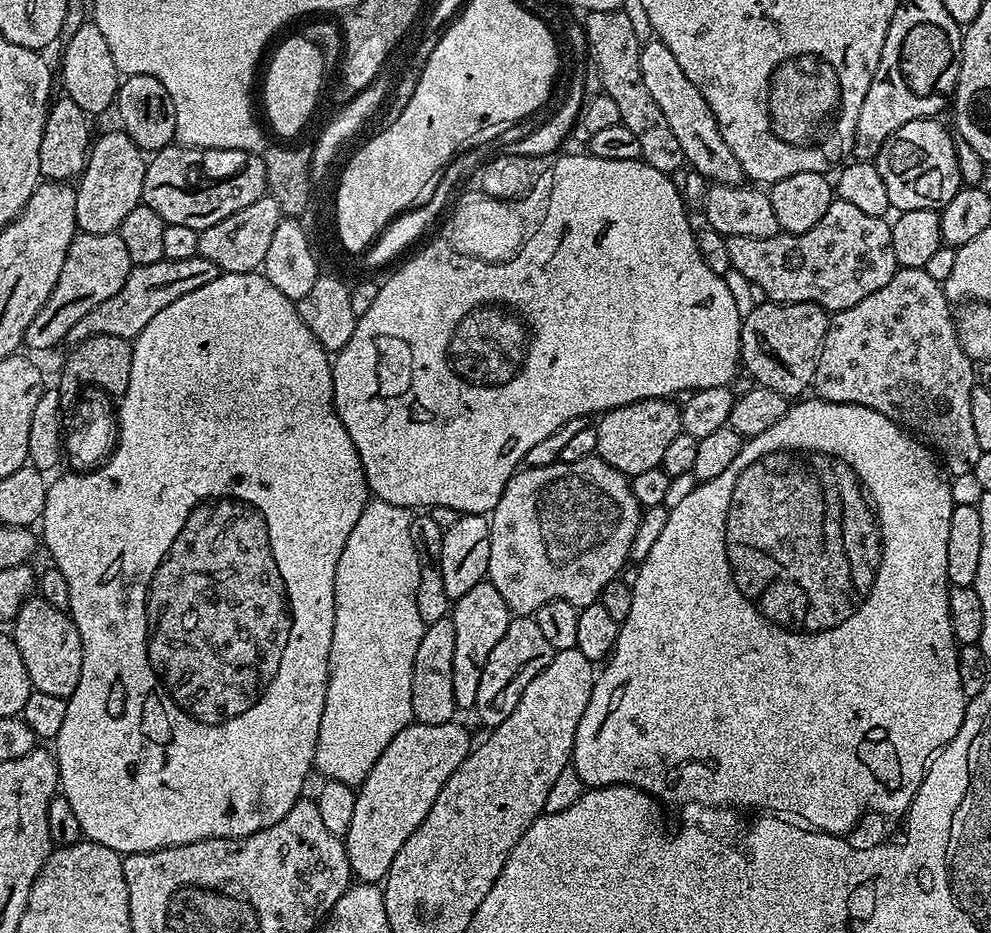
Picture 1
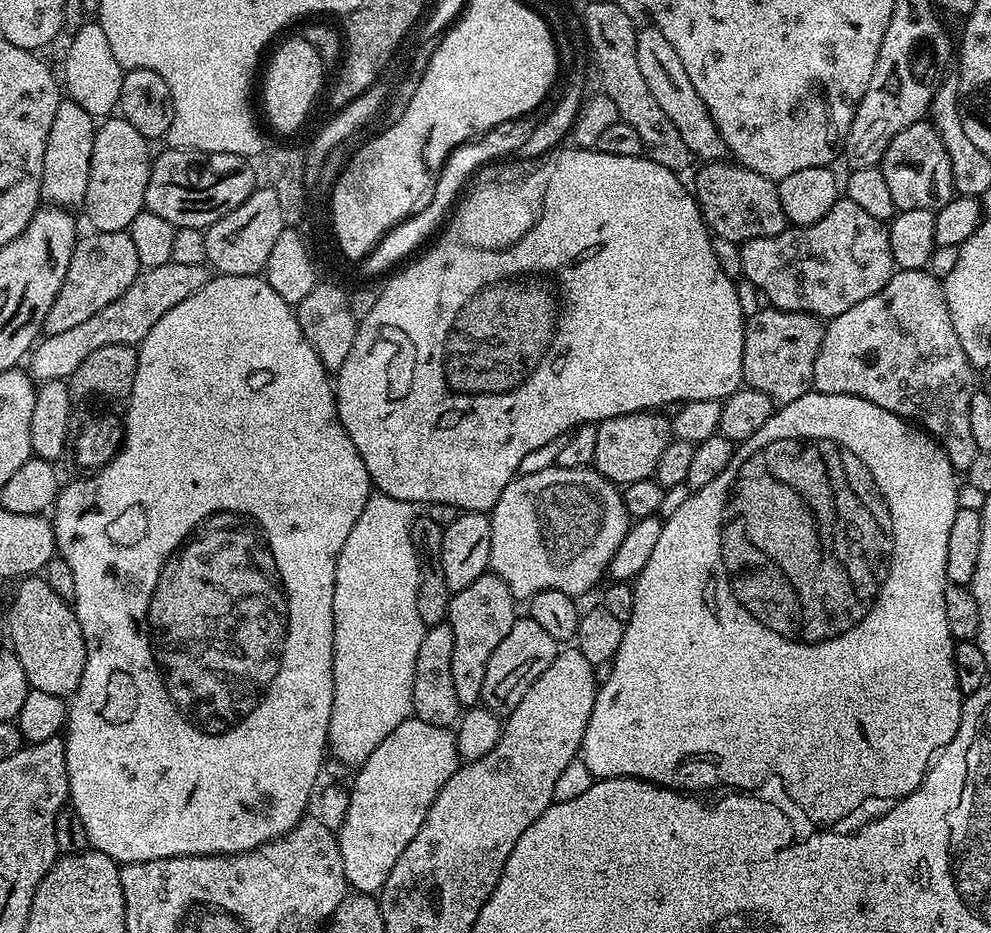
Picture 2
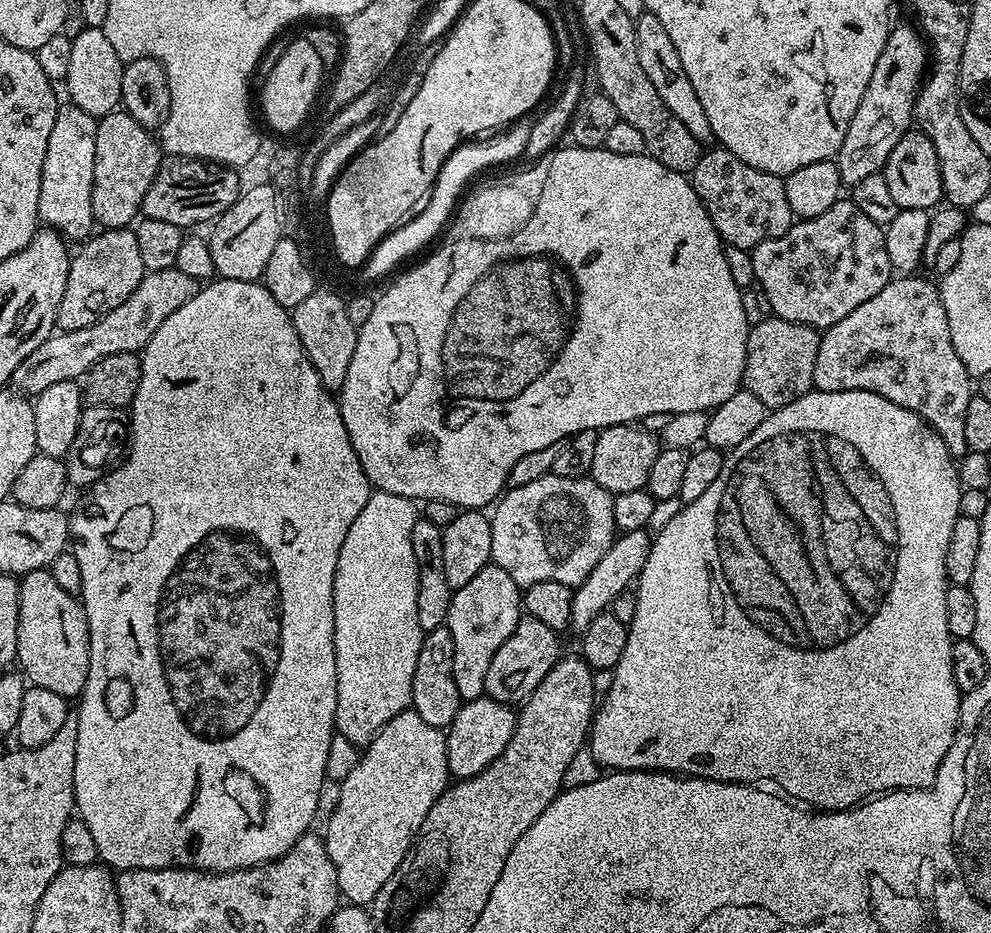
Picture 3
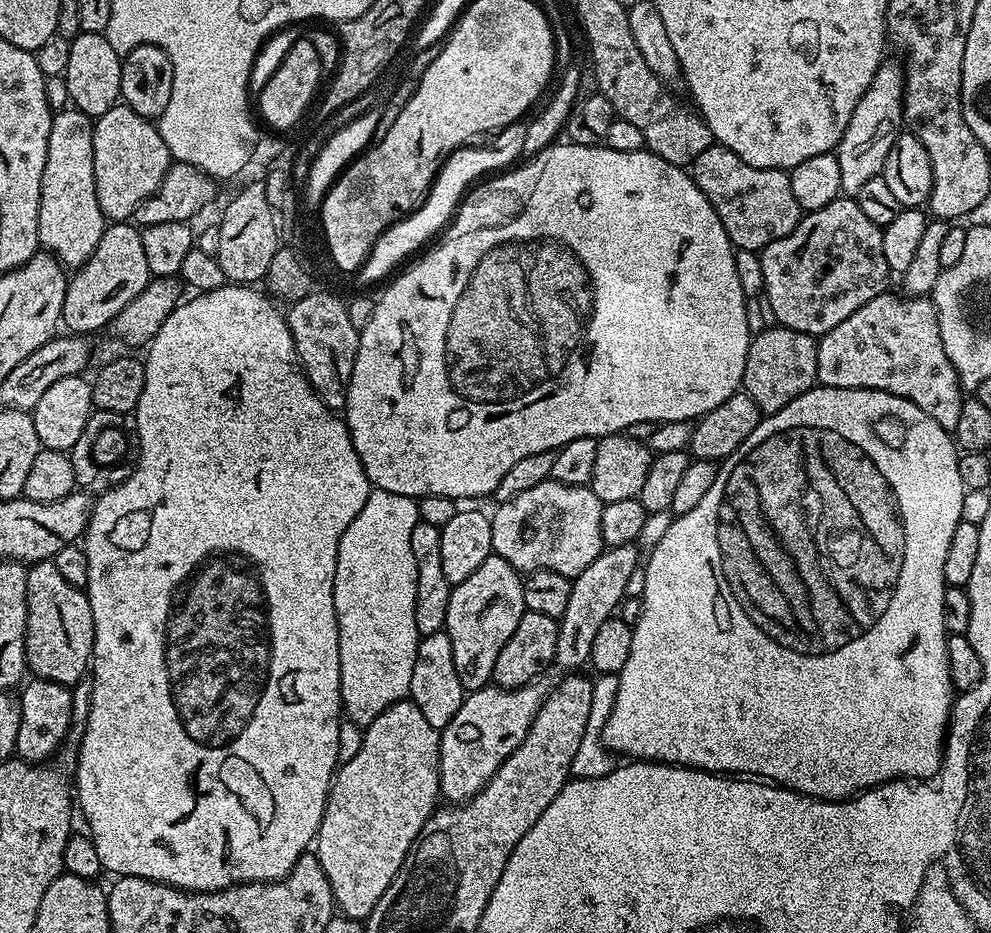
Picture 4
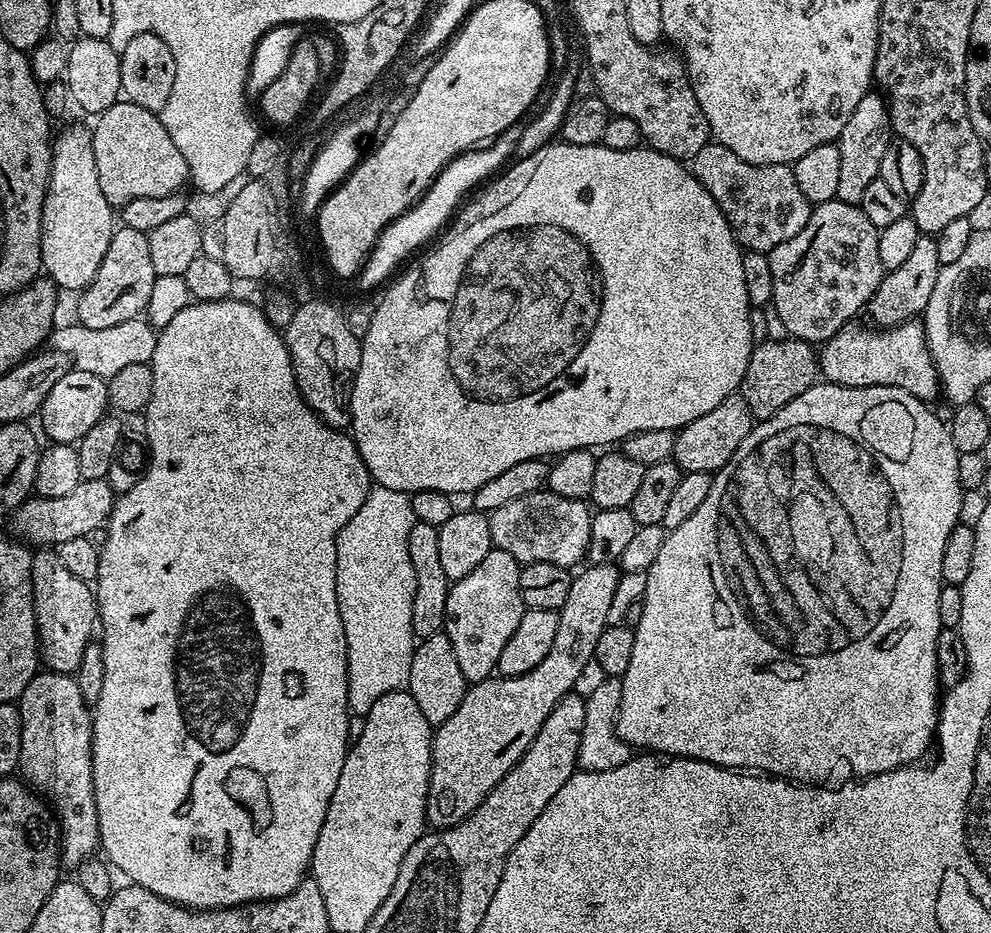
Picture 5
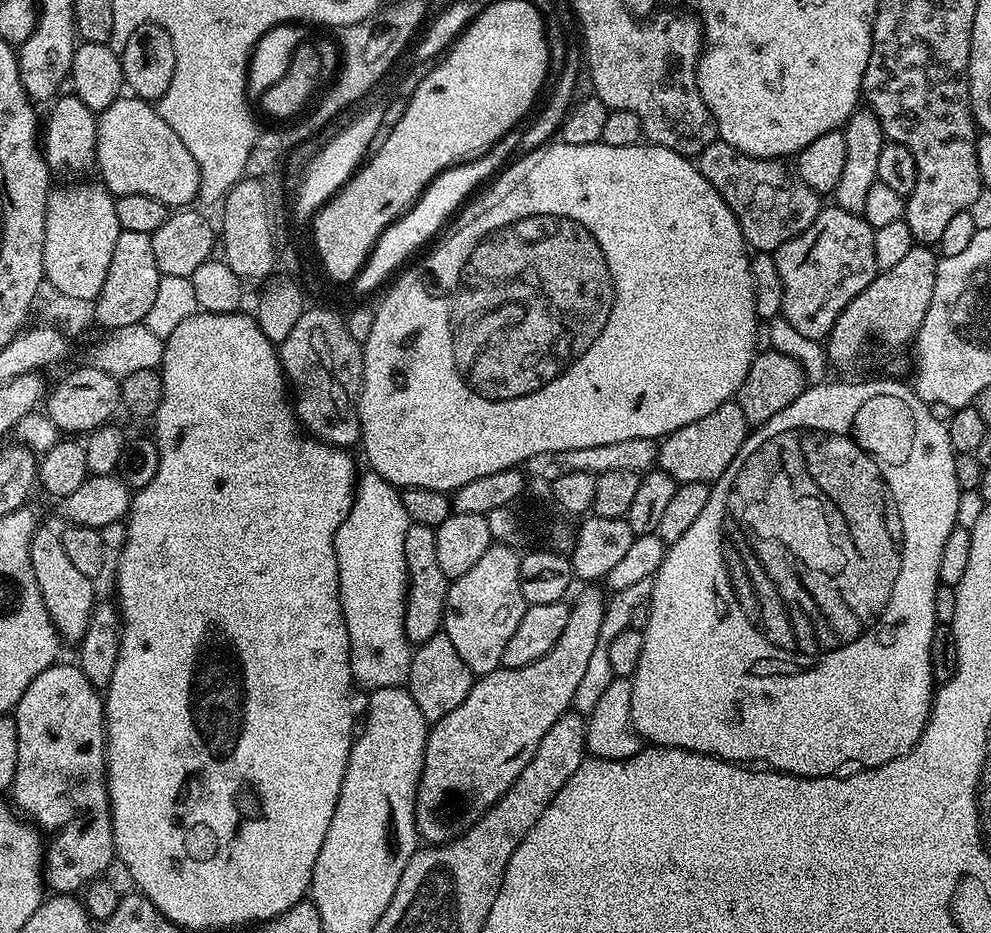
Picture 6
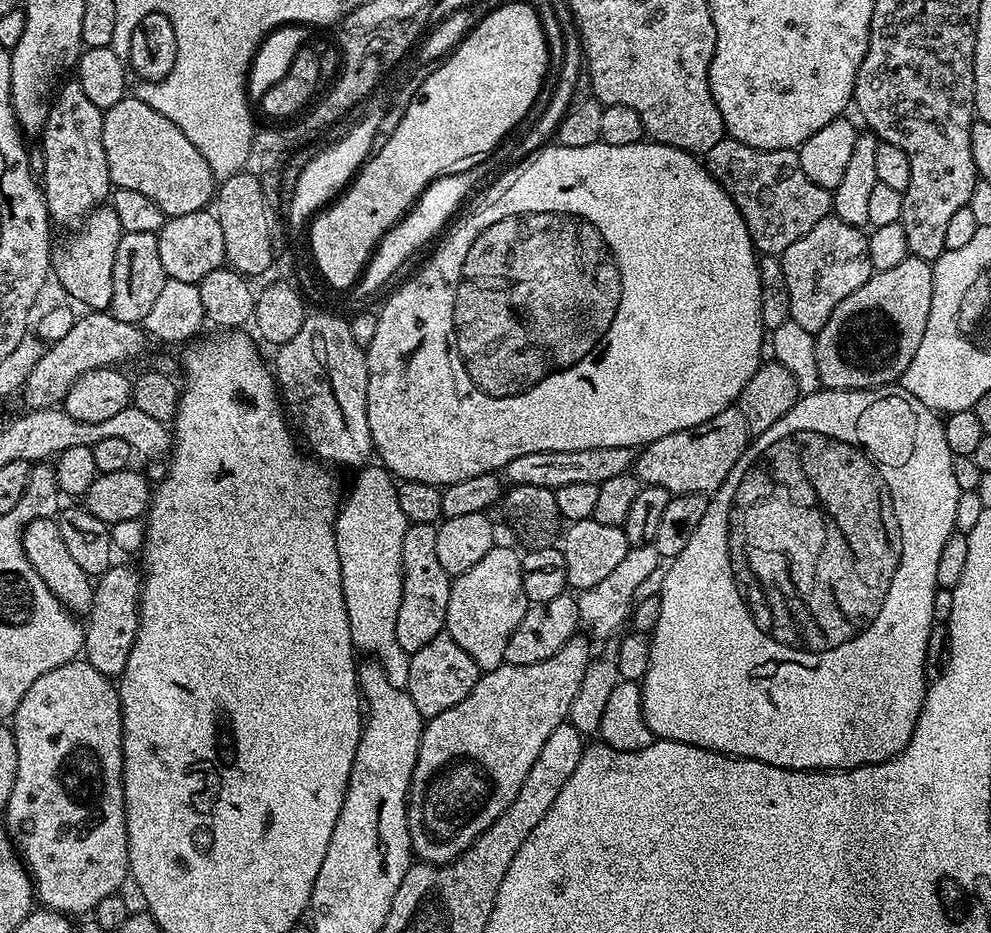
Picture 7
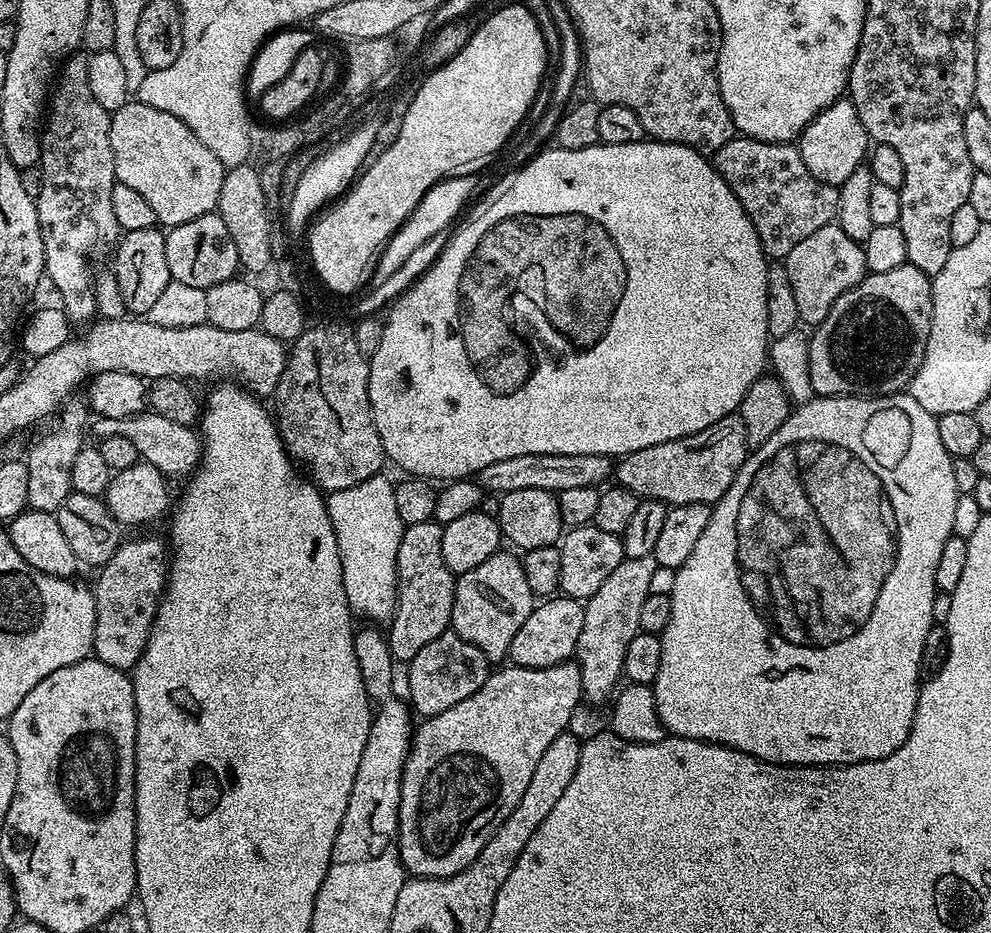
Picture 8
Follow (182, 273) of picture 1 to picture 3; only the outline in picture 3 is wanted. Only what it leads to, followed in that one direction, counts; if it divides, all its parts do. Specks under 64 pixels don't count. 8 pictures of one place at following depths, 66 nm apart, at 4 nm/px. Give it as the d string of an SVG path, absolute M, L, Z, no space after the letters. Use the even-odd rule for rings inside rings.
M176 267L145 271L142 282L134 286L134 294L130 294L126 302L118 302L118 306L106 312L98 322L82 326L82 330L53 331L46 342L42 342L34 354L25 358L18 370L14 370L11 383L15 391L35 398L42 390L46 390L46 386L54 386L54 382L79 381L104 356L139 353L150 342L154 330L158 330L158 326L162 326L162 322L197 291L198 281L190 278L190 274L182 274L182 270Z

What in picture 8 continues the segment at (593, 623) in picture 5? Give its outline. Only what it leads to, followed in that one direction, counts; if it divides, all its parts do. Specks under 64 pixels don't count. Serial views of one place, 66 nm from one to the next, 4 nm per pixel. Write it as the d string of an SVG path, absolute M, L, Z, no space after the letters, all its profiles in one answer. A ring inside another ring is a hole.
M565 662L555 664L554 666L546 666L545 668L518 668L515 666L507 666L501 672L493 671L482 682L482 686L478 690L474 690L474 694L470 694L470 698L462 698L462 702L458 702L458 706L450 706L450 710L442 710L442 714L434 714L427 717L423 721L424 724L415 729L412 733L412 749L408 752L408 761L404 767L402 774L402 790L400 791L400 861L404 864L405 873L409 877L419 878L421 880L433 880L434 878L446 878L458 874L462 870L466 870L466 866L470 866L470 862L474 862L474 858L478 858L478 854L482 854L482 846L486 846L486 842L490 842L490 838L498 830L498 826L502 826L502 822L506 822L506 818L510 818L510 814L518 806L518 802L522 802L522 794L526 794L526 786L530 786L530 778L534 778L534 770L538 770L538 762L542 758L542 754L546 754L546 750L550 750L550 742L554 742L554 738L558 738L562 733L569 731L568 723L571 716L581 707L580 696L585 695L584 683L582 682L582 674L580 673L580 665L576 662Z

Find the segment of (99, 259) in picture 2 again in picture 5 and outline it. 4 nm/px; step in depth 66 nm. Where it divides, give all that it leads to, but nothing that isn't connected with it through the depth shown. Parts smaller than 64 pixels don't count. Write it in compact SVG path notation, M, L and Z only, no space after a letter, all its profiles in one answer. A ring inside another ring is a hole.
M117 227L110 238L110 246L106 246L102 266L98 266L98 274L94 274L94 282L79 293L75 319L82 327L92 330L137 319L147 309L156 277L148 233Z

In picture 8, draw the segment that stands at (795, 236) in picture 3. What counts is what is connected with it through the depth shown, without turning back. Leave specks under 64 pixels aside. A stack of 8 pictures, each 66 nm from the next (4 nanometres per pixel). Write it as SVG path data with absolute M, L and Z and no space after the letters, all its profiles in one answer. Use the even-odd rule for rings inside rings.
M836 222L822 226L822 230L814 230L810 238L802 238L802 242L790 250L783 266L794 290L801 321L809 326L821 324L826 314L830 314L830 306L834 306L846 290L860 283L869 273L863 243L850 238L850 234L846 234L846 230L842 230Z

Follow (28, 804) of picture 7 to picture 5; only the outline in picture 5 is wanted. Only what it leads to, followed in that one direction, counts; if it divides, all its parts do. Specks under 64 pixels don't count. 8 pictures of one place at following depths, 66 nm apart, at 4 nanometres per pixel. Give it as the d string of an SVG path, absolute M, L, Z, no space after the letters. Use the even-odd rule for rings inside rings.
M47 670L37 671L35 678L26 686L26 690L20 695L18 701L18 707L20 709L20 717L22 718L22 754L20 755L20 767L19 771L24 772L23 779L27 781L29 785L51 807L54 809L54 815L58 821L58 827L60 829L60 855L62 857L62 864L65 869L75 870L83 860L89 859L99 849L100 846L100 834L98 828L98 810L94 806L94 778L92 777L92 713L93 709L83 701L82 693L78 688L78 682L75 675L66 672L49 672Z

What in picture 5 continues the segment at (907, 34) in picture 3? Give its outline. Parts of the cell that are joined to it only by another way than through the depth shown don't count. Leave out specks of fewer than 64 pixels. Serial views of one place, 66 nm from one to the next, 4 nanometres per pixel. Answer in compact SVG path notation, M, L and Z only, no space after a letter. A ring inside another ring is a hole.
M870 90L864 95L862 102L854 106L854 114L850 114L850 122L846 122L838 141L842 154L842 174L838 178L836 199L847 204L859 204L866 186L880 179L882 154L886 154L886 146L890 146L893 138L885 97L879 91Z

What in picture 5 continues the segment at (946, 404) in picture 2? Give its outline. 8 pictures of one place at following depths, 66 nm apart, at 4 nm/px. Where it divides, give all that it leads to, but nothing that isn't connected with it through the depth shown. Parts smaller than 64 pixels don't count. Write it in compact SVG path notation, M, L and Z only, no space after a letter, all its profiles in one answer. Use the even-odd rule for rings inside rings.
M919 319L905 320L893 328L867 327L853 322L824 341L818 352L818 372L827 383L851 388L894 386L925 402L932 402L936 395L941 395L940 375L932 361L924 326Z

